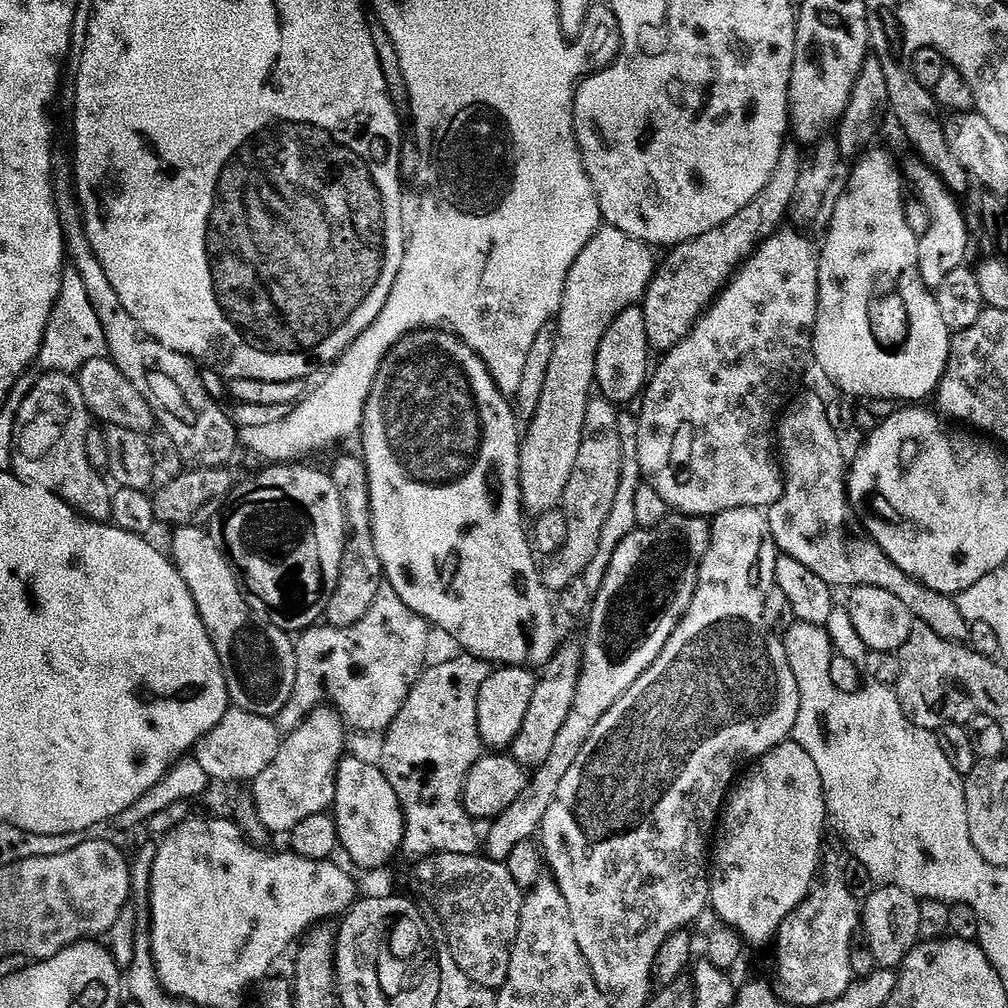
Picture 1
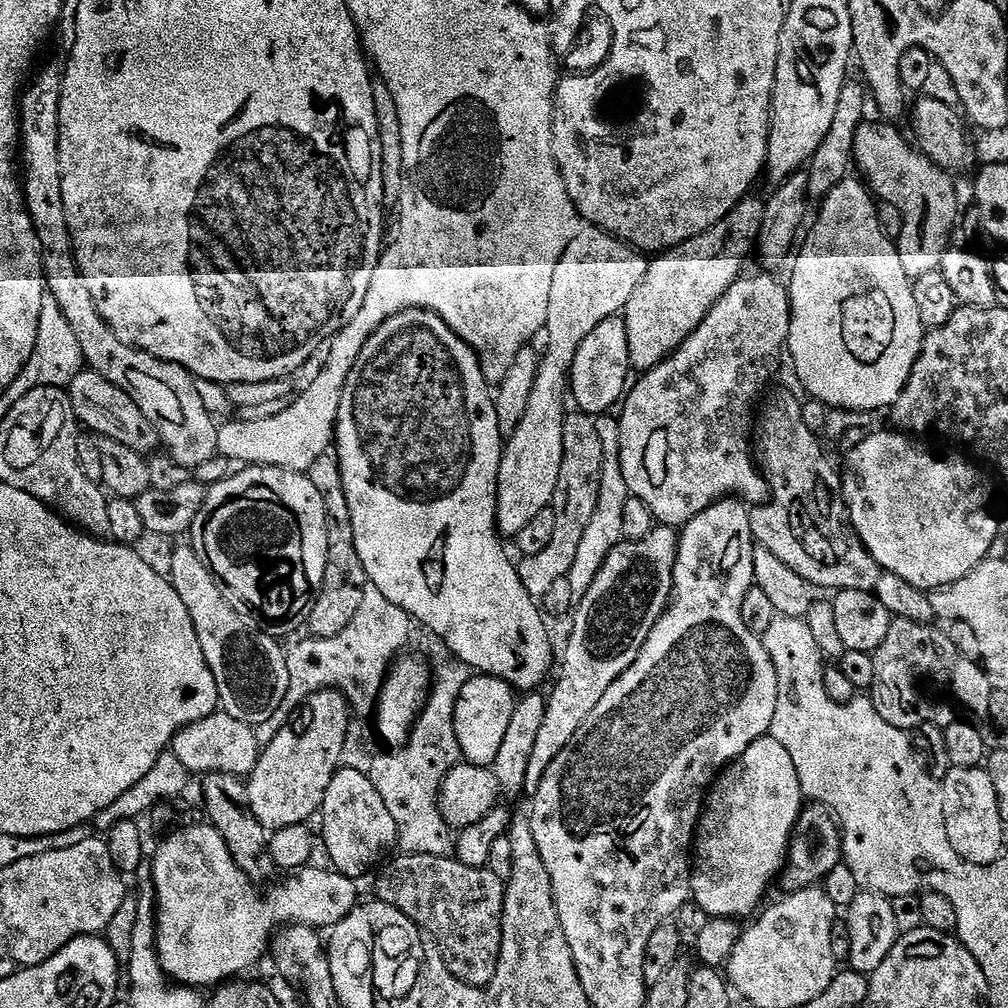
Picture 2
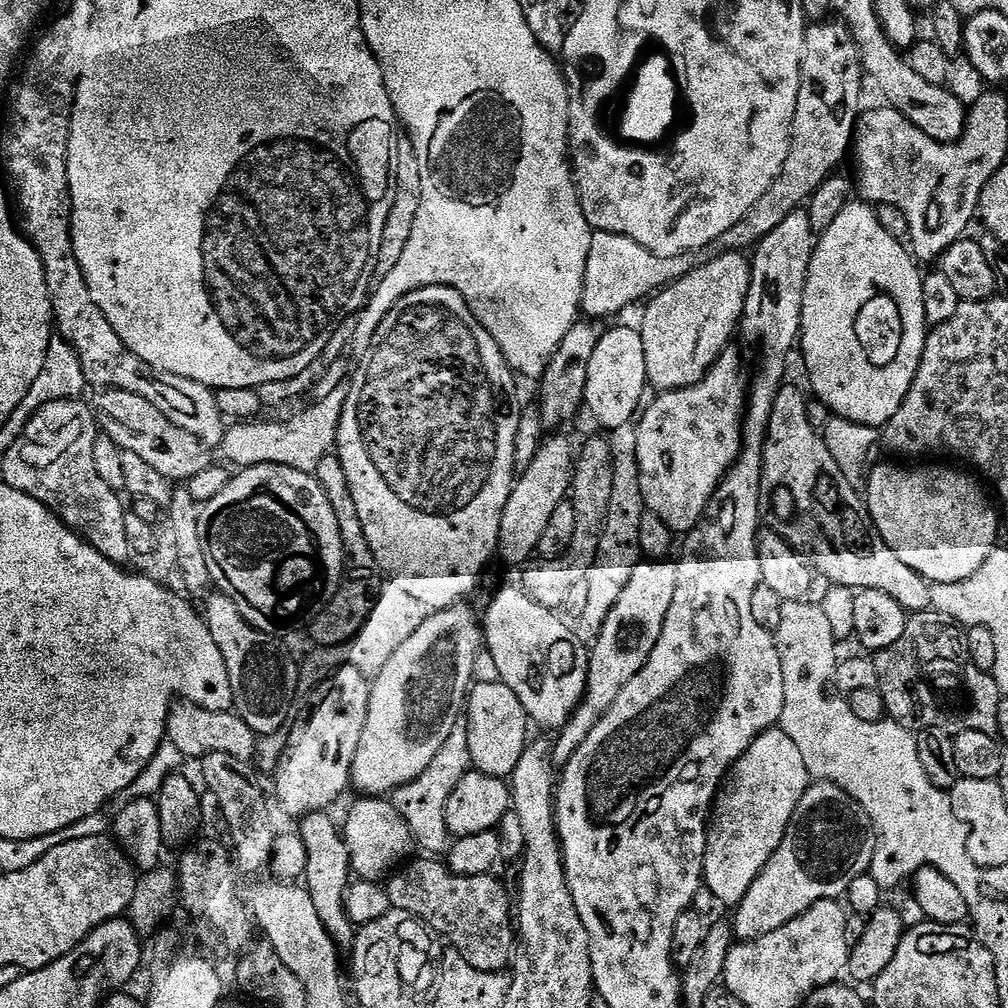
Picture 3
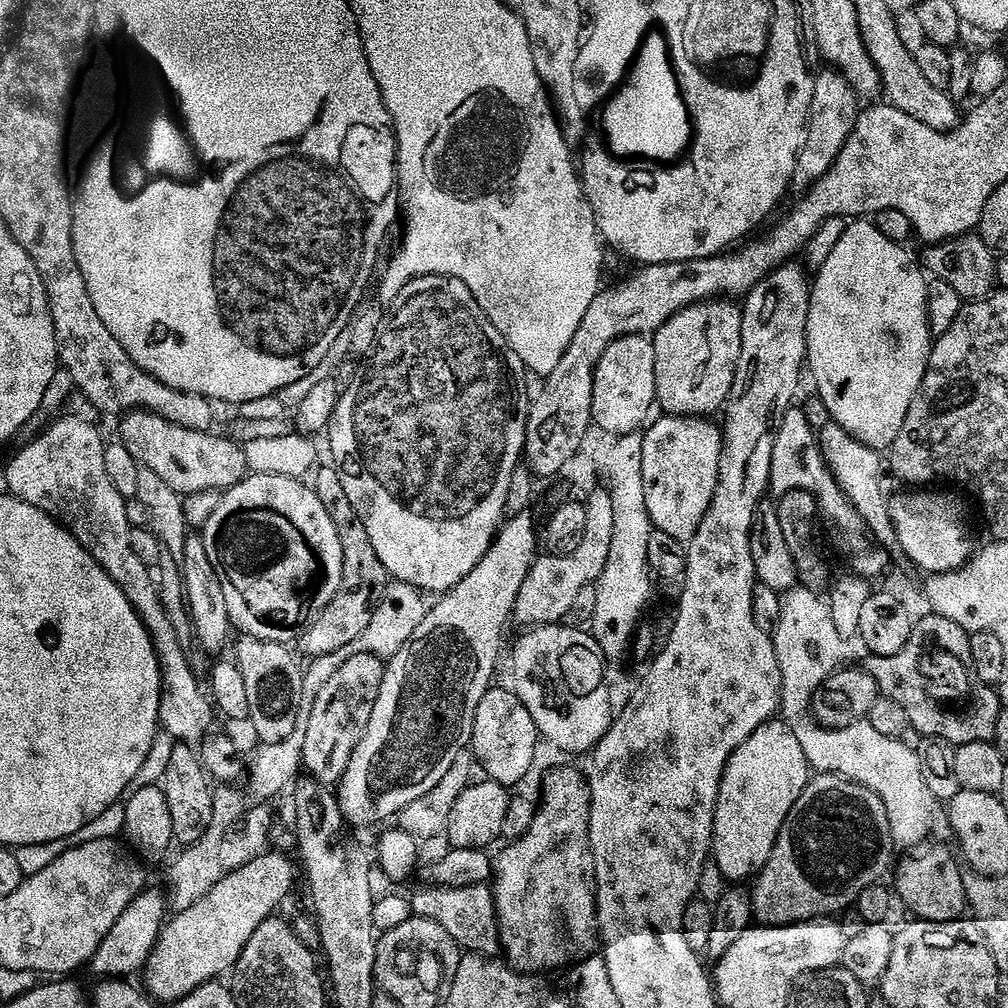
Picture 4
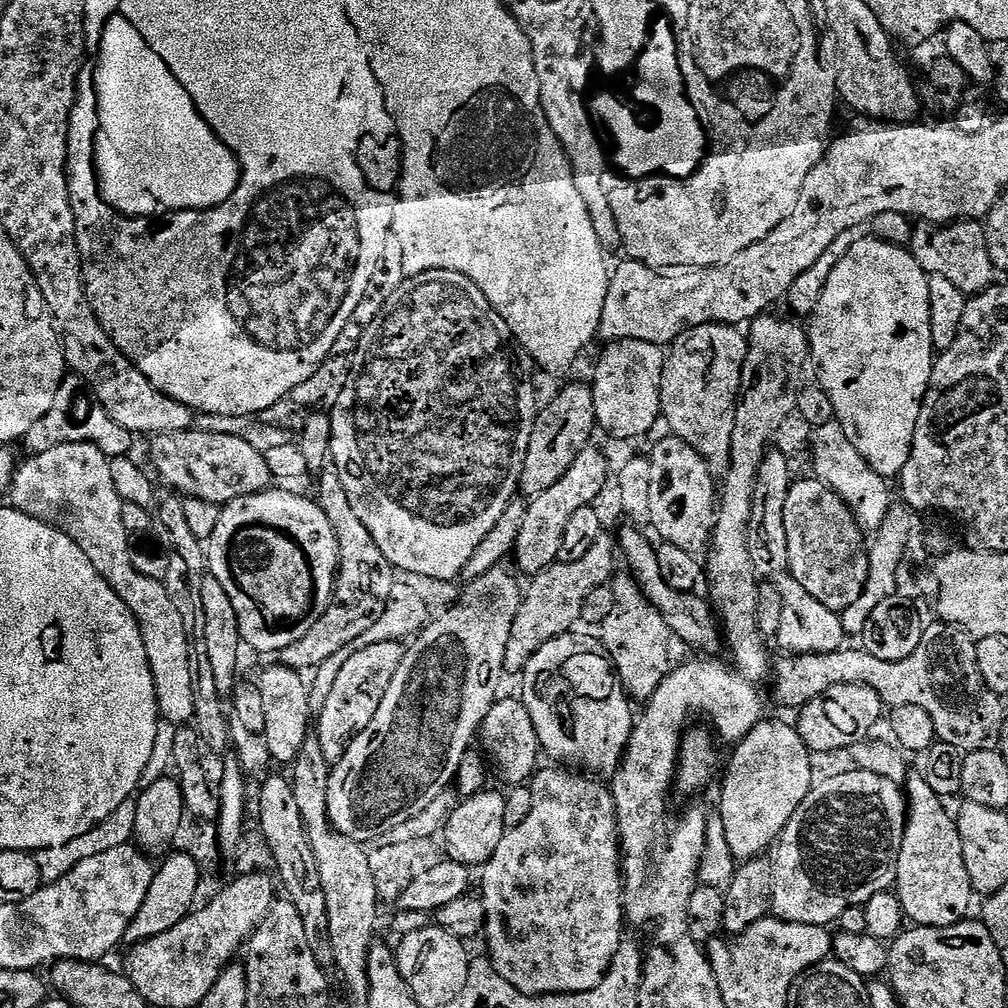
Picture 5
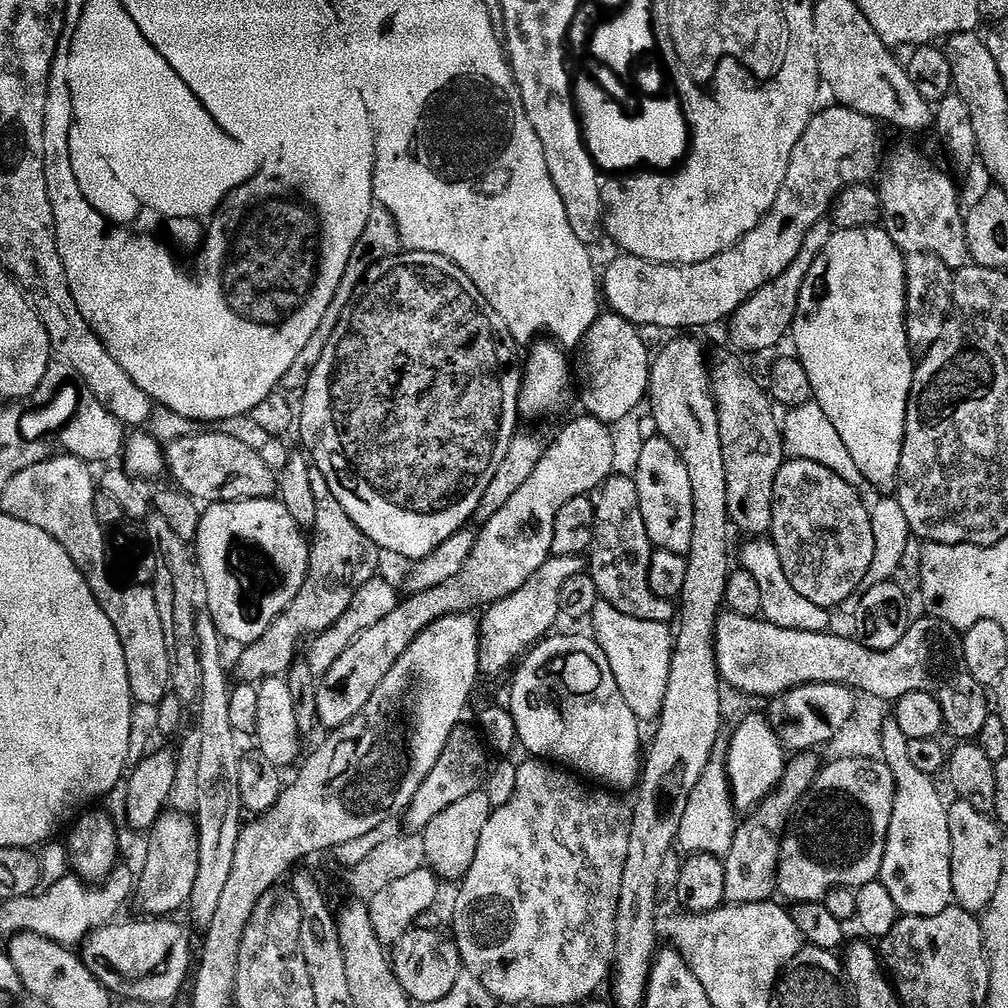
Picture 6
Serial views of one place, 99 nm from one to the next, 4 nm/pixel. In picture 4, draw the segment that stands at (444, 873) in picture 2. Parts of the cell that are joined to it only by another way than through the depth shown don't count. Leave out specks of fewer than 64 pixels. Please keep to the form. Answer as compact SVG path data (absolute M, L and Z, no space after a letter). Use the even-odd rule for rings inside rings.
M484 884L466 885L460 887L437 887L425 886L420 888L416 893L411 893L410 899L412 902L413 913L422 919L430 919L442 926L449 934L449 938L453 945L459 946L465 953L475 954L485 958L495 957L501 951L500 943L500 924L496 920L496 897L491 887Z

